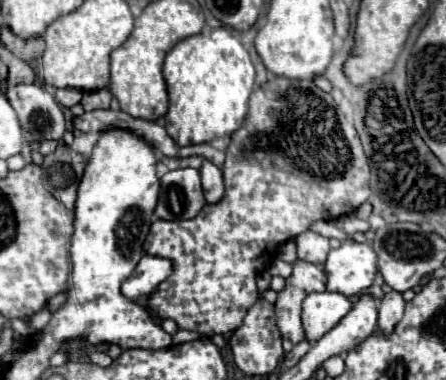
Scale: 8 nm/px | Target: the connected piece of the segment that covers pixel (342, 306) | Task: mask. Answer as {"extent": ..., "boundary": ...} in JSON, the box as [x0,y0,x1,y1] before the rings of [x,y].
{"extent":[303,292,353,342],"boundary":[[[313,292],[303,302],[303,328],[309,342],[327,334],[347,312],[353,308],[353,300],[339,292]]]}

